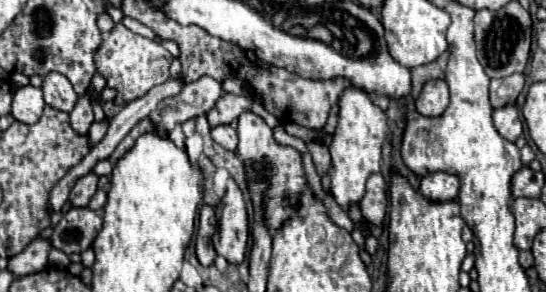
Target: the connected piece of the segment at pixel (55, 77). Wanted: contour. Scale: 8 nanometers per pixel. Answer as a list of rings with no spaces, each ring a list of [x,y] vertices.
[[[56,71],[44,77],[42,91],[44,91],[44,101],[48,105],[52,105],[54,109],[66,111],[66,113],[70,113],[78,101],[78,95],[74,93],[72,83],[62,73],[56,73]]]

